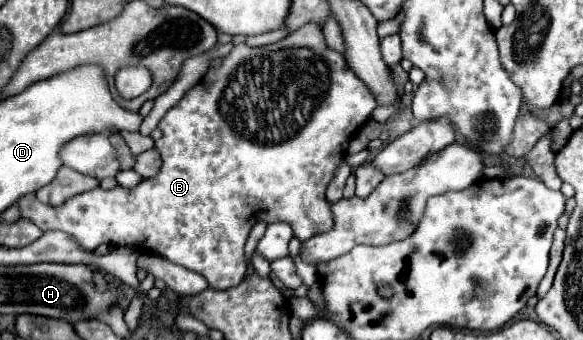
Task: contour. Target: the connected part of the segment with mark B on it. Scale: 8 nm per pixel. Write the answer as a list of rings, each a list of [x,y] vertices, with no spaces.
[[[305,24],[297,32],[285,36],[283,40],[279,40],[275,44],[263,46],[263,48],[249,48],[245,44],[237,44],[231,50],[231,54],[225,56],[221,68],[207,70],[207,74],[201,78],[201,82],[195,84],[189,92],[185,92],[185,96],[177,102],[177,106],[167,110],[167,114],[159,120],[159,128],[163,130],[163,136],[155,142],[155,148],[161,152],[161,158],[163,158],[163,166],[157,172],[157,176],[141,178],[141,182],[135,188],[123,188],[119,184],[115,188],[111,188],[111,190],[95,188],[95,190],[77,194],[77,196],[65,200],[59,206],[43,204],[43,202],[37,200],[35,194],[27,194],[21,200],[17,200],[17,208],[21,212],[21,218],[31,220],[43,232],[47,232],[47,230],[61,230],[65,234],[71,234],[77,240],[77,244],[83,250],[87,250],[87,252],[93,252],[101,244],[133,246],[133,248],[139,248],[141,252],[143,252],[143,248],[147,252],[155,250],[159,256],[167,258],[169,262],[185,266],[185,268],[201,274],[209,282],[209,288],[213,288],[213,290],[227,290],[227,288],[237,286],[245,278],[247,264],[245,264],[243,246],[245,246],[245,240],[247,240],[247,236],[249,236],[249,232],[251,232],[251,228],[253,228],[253,224],[257,220],[265,220],[267,224],[273,222],[273,220],[285,220],[285,222],[289,222],[293,226],[293,232],[295,232],[295,236],[301,242],[313,238],[315,234],[329,232],[333,228],[333,214],[331,214],[329,202],[325,200],[325,188],[329,186],[329,182],[333,180],[341,160],[345,158],[345,150],[341,150],[341,144],[355,136],[355,130],[369,120],[369,114],[373,112],[375,106],[377,106],[377,102],[375,102],[373,94],[355,76],[355,72],[347,66],[345,58],[339,52],[327,48],[325,38],[321,34],[321,28],[317,24]]]

